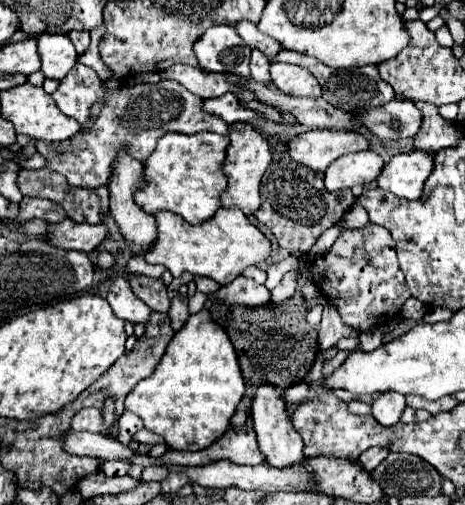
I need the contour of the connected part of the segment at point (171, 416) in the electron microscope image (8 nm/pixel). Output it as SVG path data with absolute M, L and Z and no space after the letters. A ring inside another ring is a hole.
M207 309L191 315L171 339L153 375L139 381L125 397L125 409L137 413L145 427L161 435L171 449L201 451L209 447L229 427L229 419L245 392L237 353L225 347L233 345L227 333L213 323Z

